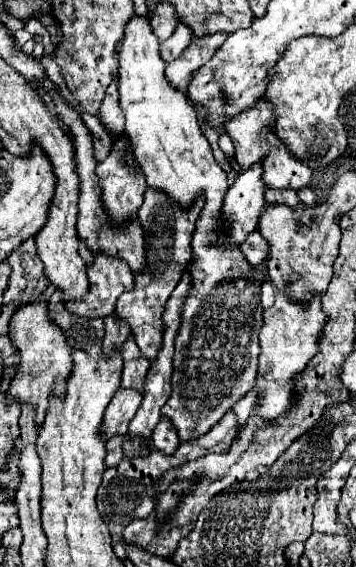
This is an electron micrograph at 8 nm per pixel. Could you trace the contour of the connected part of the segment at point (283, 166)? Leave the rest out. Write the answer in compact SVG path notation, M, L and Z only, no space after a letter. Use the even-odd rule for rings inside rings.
M257 99L257 103L253 107L249 107L247 111L237 113L233 119L229 119L225 123L225 131L229 133L229 137L233 139L235 145L235 159L241 167L249 167L251 163L259 161L259 159L267 159L263 161L263 179L269 187L273 189L301 189L309 185L309 165L301 163L289 149L287 145L275 135L273 131L273 121L275 121L275 105L269 103L267 99Z

